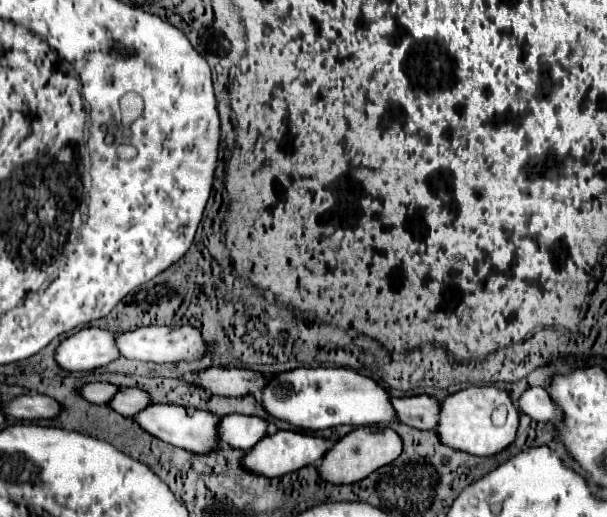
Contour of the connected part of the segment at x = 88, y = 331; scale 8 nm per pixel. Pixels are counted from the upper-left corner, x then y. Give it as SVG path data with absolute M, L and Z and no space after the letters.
M82 328L64 338L54 350L54 360L62 370L82 372L106 366L120 354L114 348L114 334L100 328Z

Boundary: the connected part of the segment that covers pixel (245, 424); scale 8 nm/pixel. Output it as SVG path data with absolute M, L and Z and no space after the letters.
M228 414L222 416L216 428L216 438L220 444L230 448L248 450L260 436L268 434L268 422L258 416L240 416L240 414Z

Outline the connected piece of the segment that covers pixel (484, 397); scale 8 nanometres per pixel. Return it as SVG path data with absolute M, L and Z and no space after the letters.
M470 386L440 400L440 414L434 432L438 440L452 450L462 450L472 456L492 456L502 452L514 440L516 428L518 408L510 400L510 394L498 388Z

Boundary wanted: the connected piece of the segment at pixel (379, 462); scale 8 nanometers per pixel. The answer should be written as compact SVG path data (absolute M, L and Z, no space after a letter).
M360 426L348 432L338 442L334 442L334 446L320 460L318 472L320 472L320 478L328 484L354 484L354 482L364 480L376 468L382 468L394 462L400 456L400 452L402 452L402 440L392 428Z

